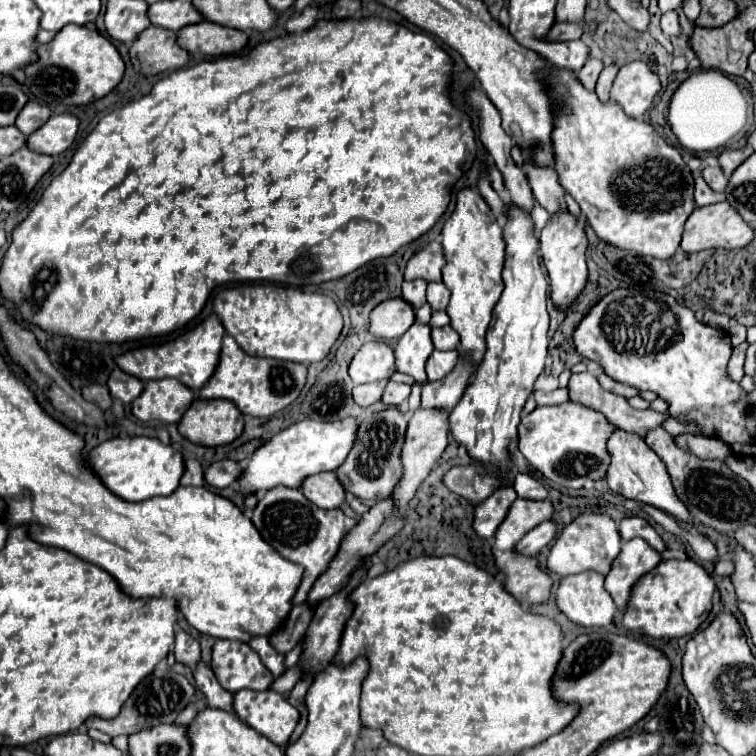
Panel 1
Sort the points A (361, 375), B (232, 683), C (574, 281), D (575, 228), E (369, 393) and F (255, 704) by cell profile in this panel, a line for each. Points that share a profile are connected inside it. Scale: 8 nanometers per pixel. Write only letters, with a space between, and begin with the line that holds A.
A
B
C D
E
F

